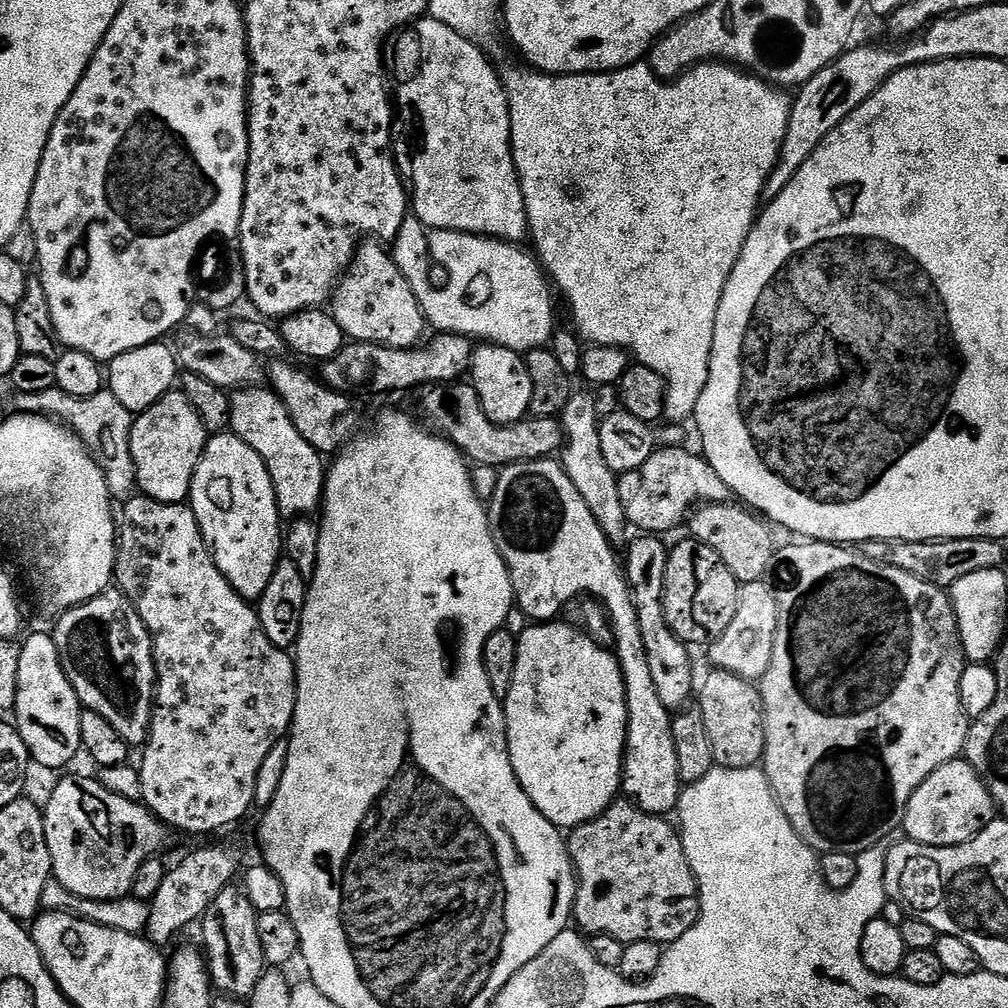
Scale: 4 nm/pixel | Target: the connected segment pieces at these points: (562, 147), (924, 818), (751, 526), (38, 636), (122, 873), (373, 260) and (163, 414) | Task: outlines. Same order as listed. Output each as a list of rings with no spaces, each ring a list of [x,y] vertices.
[[[646,62],[619,68],[617,72],[589,72],[579,76],[537,72],[528,66],[519,67],[503,69],[502,79],[510,106],[512,157],[522,186],[522,198],[526,202],[530,240],[536,243],[535,255],[550,277],[555,291],[559,295],[561,292],[568,299],[568,308],[576,323],[575,331],[589,345],[623,348],[634,357],[635,363],[644,364],[658,373],[668,384],[664,403],[665,417],[669,421],[684,420],[687,416],[689,419],[696,411],[698,398],[702,398],[702,390],[706,390],[718,302],[761,211],[766,182],[780,161],[786,126],[790,122],[792,100],[784,93],[787,91],[777,85],[769,84],[759,76],[727,62],[694,64],[670,81],[656,76]]]
[[[961,758],[934,770],[934,774],[914,790],[906,806],[902,832],[907,839],[919,844],[945,848],[974,838],[997,816],[998,809],[984,779]]]
[[[703,503],[691,513],[686,528],[692,531],[689,532],[691,539],[710,546],[710,550],[714,550],[714,554],[718,554],[718,558],[726,562],[726,570],[730,570],[730,574],[734,574],[734,578],[740,584],[764,580],[767,577],[768,567],[774,564],[771,532],[773,529],[755,511],[739,503]]]
[[[47,631],[36,632],[28,641],[20,644],[18,658],[18,698],[14,709],[14,727],[20,732],[22,742],[26,742],[28,755],[44,768],[64,768],[76,755],[81,755],[80,746],[80,714],[82,705],[74,686],[70,686],[70,678],[66,678],[64,667],[58,654],[58,646],[52,641]]]
[[[62,777],[42,811],[52,875],[82,898],[117,900],[129,895],[138,866],[153,859],[164,844],[165,825],[143,803],[127,800],[93,777]]]
[[[364,242],[357,248],[348,271],[333,291],[330,313],[349,341],[415,348],[425,339],[422,306],[398,266],[394,266],[391,251],[380,242]]]
[[[171,390],[165,393],[145,412],[139,413],[132,421],[132,433],[130,434],[130,454],[134,458],[134,470],[136,471],[136,483],[139,491],[158,502],[166,502],[167,504],[185,503],[192,490],[194,470],[202,458],[204,447],[208,444],[209,435],[210,433],[204,427],[198,410],[180,390]]]

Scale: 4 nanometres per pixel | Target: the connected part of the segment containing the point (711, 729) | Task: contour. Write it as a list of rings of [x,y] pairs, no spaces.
[[[719,670],[709,671],[709,676],[705,678],[704,685],[699,685],[698,700],[700,704],[698,710],[702,714],[702,722],[706,722],[706,735],[710,738],[710,750],[714,750],[716,764],[722,768],[755,768],[764,759],[764,703],[760,697],[760,689],[751,680],[744,680],[741,676],[735,676],[732,672],[721,672]]]

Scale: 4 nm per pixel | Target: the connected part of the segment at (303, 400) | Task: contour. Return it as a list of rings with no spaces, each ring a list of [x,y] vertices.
[[[276,358],[267,365],[267,383],[286,406],[294,426],[298,426],[298,434],[302,434],[302,438],[306,438],[306,442],[310,442],[316,452],[339,453],[340,449],[357,435],[356,420],[352,417],[353,397],[336,392],[316,376],[314,378],[302,369],[295,368],[292,364],[283,364],[284,362],[283,359]]]

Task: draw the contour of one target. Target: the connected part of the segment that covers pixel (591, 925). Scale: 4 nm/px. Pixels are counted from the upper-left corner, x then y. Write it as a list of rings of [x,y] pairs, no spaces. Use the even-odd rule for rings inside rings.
[[[617,799],[597,818],[571,829],[567,837],[568,853],[576,870],[576,907],[574,920],[581,933],[589,937],[606,934],[625,944],[654,942],[667,946],[686,930],[694,926],[700,917],[700,891],[686,858],[684,843],[677,825],[671,819],[655,816],[642,810],[627,799]]]

